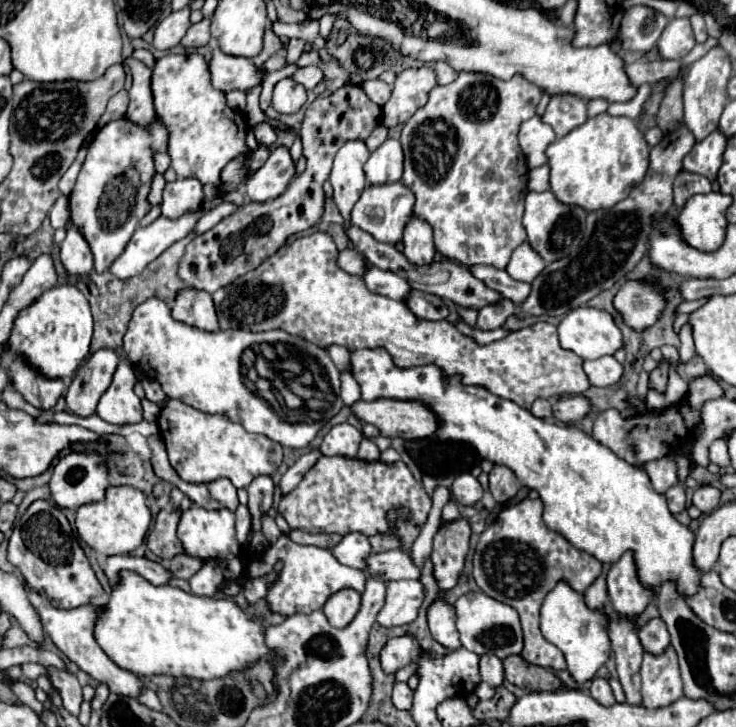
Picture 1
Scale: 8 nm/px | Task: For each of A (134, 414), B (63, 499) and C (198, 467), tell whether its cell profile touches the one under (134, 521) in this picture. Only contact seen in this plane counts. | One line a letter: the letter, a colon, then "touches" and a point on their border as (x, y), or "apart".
A: apart
B: touches (92, 502)
C: apart

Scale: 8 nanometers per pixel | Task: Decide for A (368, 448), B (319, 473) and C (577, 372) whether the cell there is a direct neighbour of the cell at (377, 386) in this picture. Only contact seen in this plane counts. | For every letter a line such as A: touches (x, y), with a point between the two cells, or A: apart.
A: apart
B: apart
C: touches (443, 374)

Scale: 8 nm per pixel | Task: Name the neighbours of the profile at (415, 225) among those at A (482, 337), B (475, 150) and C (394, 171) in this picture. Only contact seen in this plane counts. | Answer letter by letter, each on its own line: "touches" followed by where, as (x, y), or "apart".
A: apart
B: touches (430, 226)
C: apart

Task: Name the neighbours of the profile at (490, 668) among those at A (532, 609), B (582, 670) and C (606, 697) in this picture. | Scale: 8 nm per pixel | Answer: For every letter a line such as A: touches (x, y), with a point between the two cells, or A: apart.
A: apart
B: apart
C: apart

